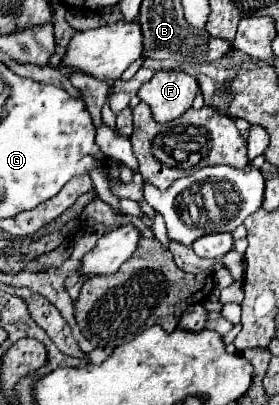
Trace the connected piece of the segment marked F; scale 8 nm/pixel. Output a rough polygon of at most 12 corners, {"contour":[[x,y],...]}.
{"contour":[[156,70],[138,92],[158,122],[192,106],[198,82]]}

